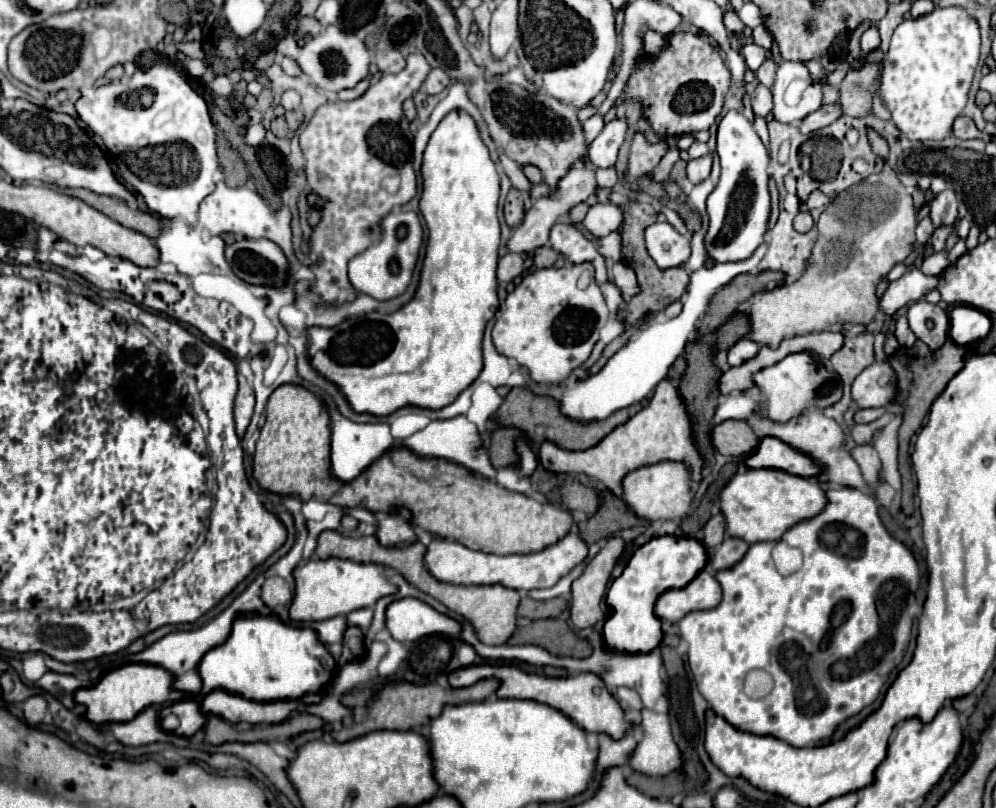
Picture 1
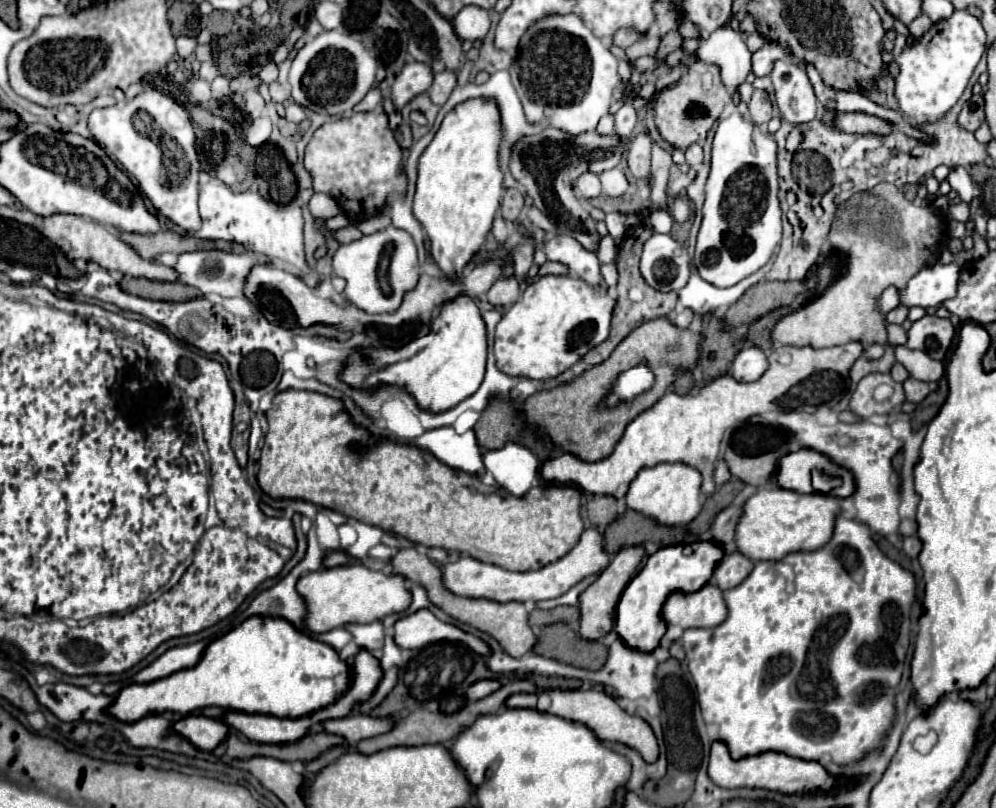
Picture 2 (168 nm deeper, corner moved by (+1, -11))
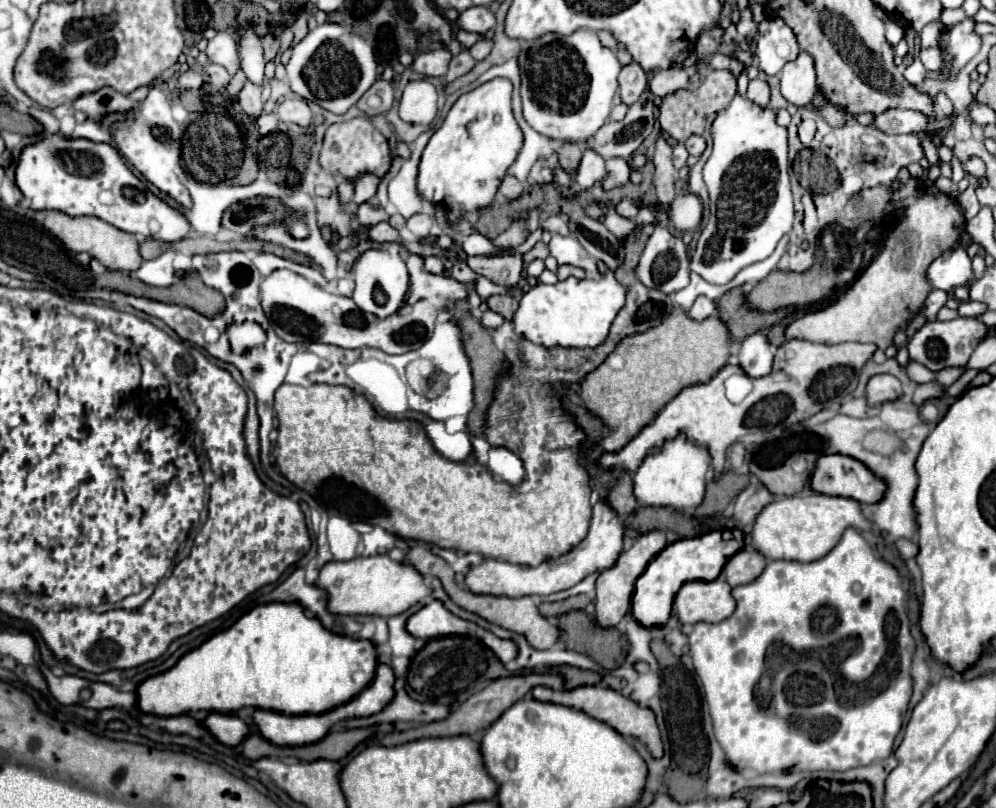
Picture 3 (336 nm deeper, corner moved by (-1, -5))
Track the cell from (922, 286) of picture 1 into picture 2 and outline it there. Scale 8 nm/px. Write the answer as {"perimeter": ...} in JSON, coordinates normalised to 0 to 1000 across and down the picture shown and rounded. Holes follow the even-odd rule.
{"perimeter":[[[938,325],[928,330],[922,340],[918,340],[910,358],[904,363],[904,373],[910,380],[940,380],[950,370],[960,365],[962,355],[962,335],[960,325]]]}

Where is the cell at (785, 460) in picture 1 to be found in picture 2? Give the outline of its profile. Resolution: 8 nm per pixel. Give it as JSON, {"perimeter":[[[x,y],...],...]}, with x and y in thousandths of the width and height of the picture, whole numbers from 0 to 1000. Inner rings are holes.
{"perimeter":[[[803,556],[801,561],[793,561],[785,566],[777,595],[785,605],[793,605],[801,610],[817,610],[815,590],[813,590],[815,580],[825,580],[831,588],[845,590],[847,598],[841,603],[843,618],[849,618],[857,610],[857,590],[853,588],[853,583],[849,583],[847,578],[841,578],[829,563],[815,556]]]}

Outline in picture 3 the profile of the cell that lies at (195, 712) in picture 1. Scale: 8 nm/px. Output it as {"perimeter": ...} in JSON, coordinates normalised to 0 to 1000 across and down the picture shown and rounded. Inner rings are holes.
{"perimeter":[[[211,882],[205,892],[199,892],[199,897],[225,922],[241,922],[249,910],[249,900],[243,890],[225,882]]]}

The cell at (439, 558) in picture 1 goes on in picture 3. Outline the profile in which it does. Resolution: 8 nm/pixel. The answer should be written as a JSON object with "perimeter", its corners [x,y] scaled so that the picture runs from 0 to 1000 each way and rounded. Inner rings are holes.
{"perimeter":[[[602,618],[596,625],[594,647],[588,667],[578,675],[574,682],[560,692],[552,692],[542,697],[540,702],[530,699],[514,699],[500,692],[486,692],[482,699],[472,702],[472,707],[466,712],[466,724],[474,734],[486,734],[486,736],[506,736],[506,739],[526,739],[526,736],[552,736],[558,731],[566,731],[582,722],[586,714],[598,707],[606,707],[614,702],[624,682],[624,665],[627,652],[620,642],[620,637],[610,627],[606,618]]]}

